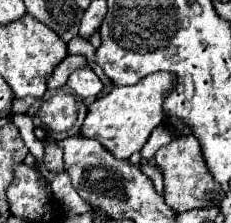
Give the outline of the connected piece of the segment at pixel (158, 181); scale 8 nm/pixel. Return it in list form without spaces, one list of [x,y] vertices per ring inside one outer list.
[[[140,165],[141,171],[147,175],[153,182],[158,194],[163,195],[163,176],[161,172],[153,165]]]

